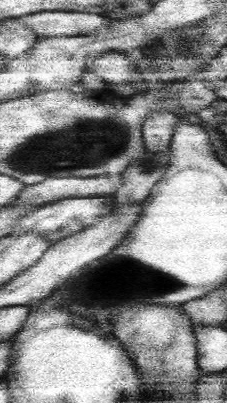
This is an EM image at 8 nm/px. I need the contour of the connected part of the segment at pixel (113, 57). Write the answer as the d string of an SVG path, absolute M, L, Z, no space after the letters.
M106 52L100 54L92 60L88 60L86 70L94 72L96 76L100 76L106 82L128 82L130 80L130 72L132 72L132 62L124 56L124 54L116 54L116 52Z

